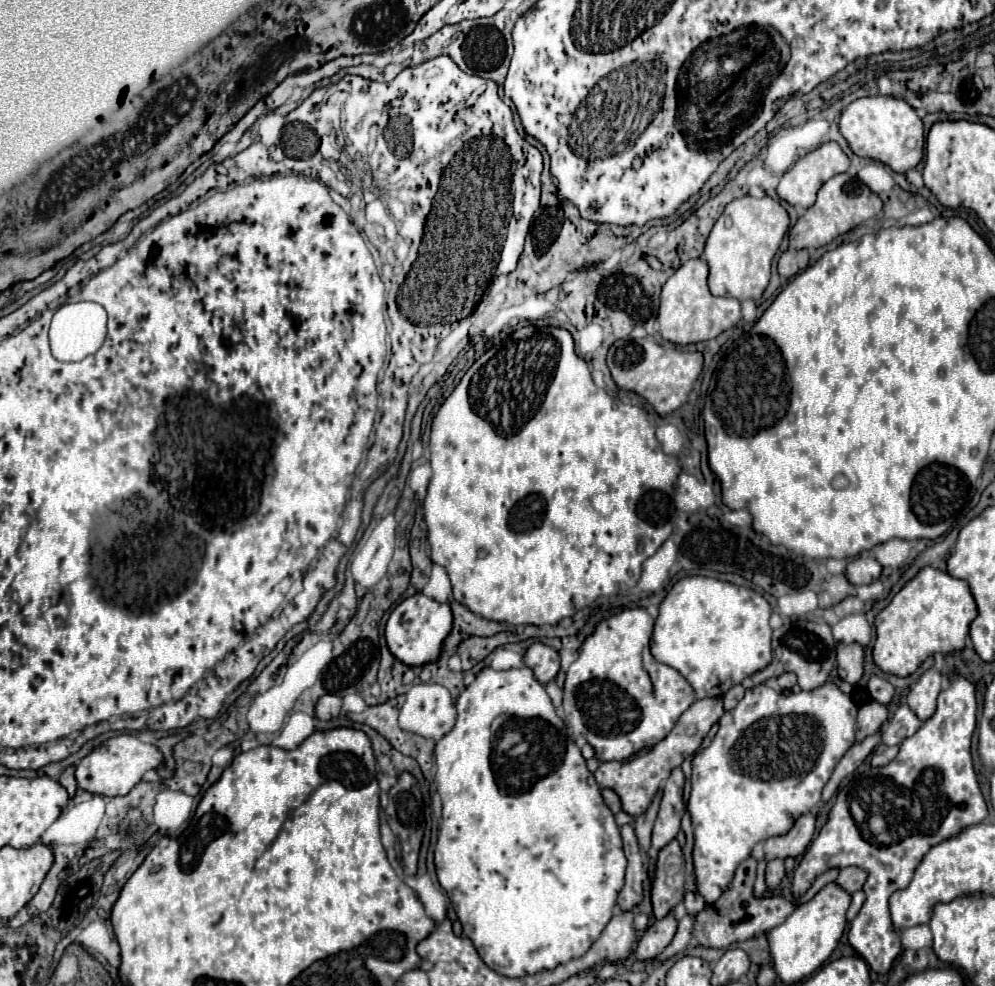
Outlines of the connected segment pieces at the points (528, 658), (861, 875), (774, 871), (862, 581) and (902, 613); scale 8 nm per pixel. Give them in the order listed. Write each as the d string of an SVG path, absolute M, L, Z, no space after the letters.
M533 643L525 655L523 655L523 661L527 667L533 669L535 677L539 683L547 683L551 681L557 671L559 671L559 655L555 649L543 645L543 643Z
M843 867L837 877L837 883L849 893L855 893L857 889L861 889L865 881L867 881L867 871L863 867Z
M771 859L767 863L767 887L775 889L781 883L783 877L785 877L785 865L783 865L783 861Z
M863 553L859 557L849 559L845 577L853 585L867 585L871 581L877 581L881 575L881 565L875 561L875 557Z
M923 567L875 617L877 639L873 645L873 659L881 671L907 677L917 671L929 655L963 649L969 623L975 615L977 605L967 581L955 579L935 567Z

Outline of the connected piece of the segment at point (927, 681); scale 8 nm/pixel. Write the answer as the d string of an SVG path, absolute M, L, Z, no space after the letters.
M931 667L927 669L919 681L911 687L909 695L907 695L907 705L915 711L915 715L925 721L935 713L935 701L937 695L941 691L941 673Z

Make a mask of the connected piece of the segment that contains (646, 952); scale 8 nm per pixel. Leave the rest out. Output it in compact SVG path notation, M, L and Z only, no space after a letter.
M675 911L667 913L663 919L655 921L653 925L647 927L647 931L643 933L643 937L639 939L639 945L637 945L637 957L643 959L643 961L651 961L655 959L655 955L659 955L673 939L675 931L677 931L677 917L675 917Z

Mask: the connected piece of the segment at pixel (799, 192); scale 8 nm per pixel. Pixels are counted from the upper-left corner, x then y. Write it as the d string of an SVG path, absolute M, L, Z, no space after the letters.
M833 141L823 143L811 153L803 155L779 181L777 195L789 205L811 207L819 187L833 175L845 173L849 167L847 155Z

